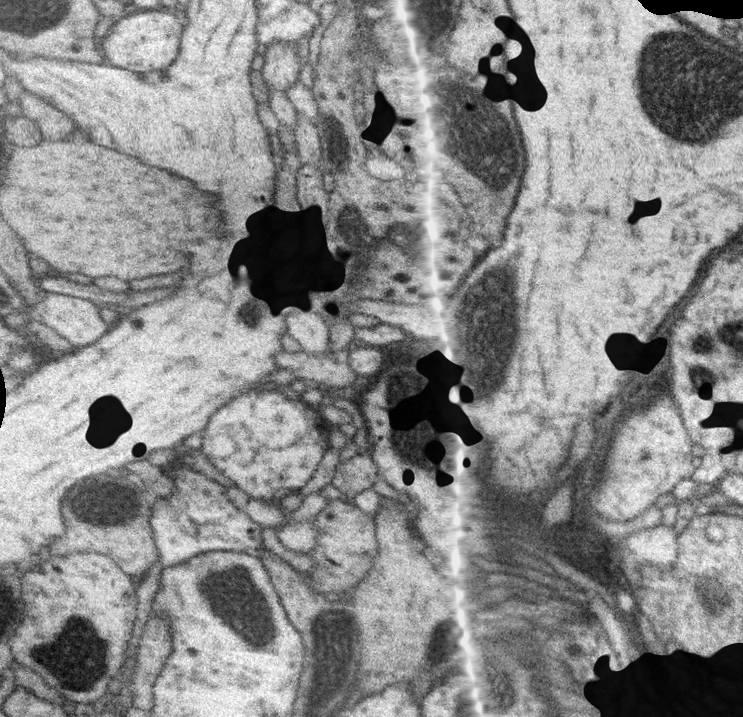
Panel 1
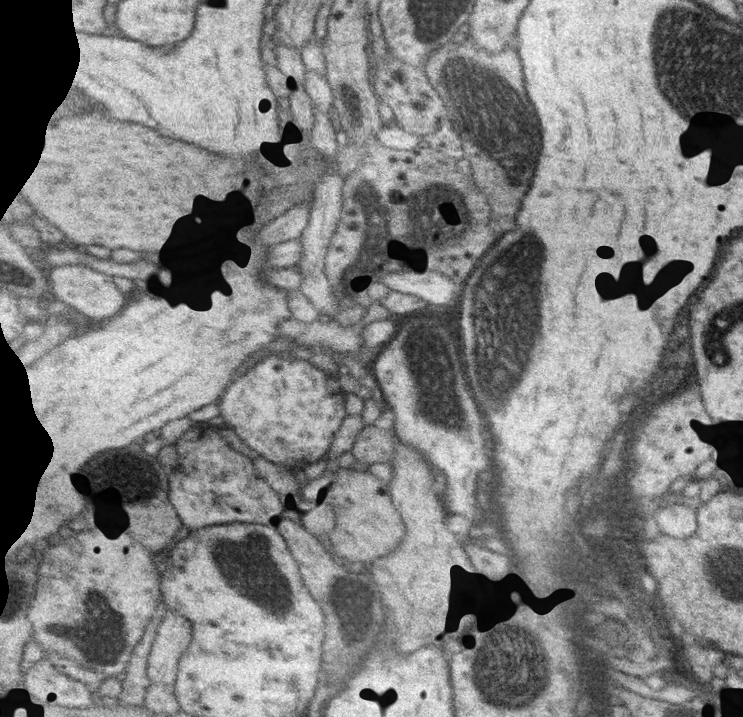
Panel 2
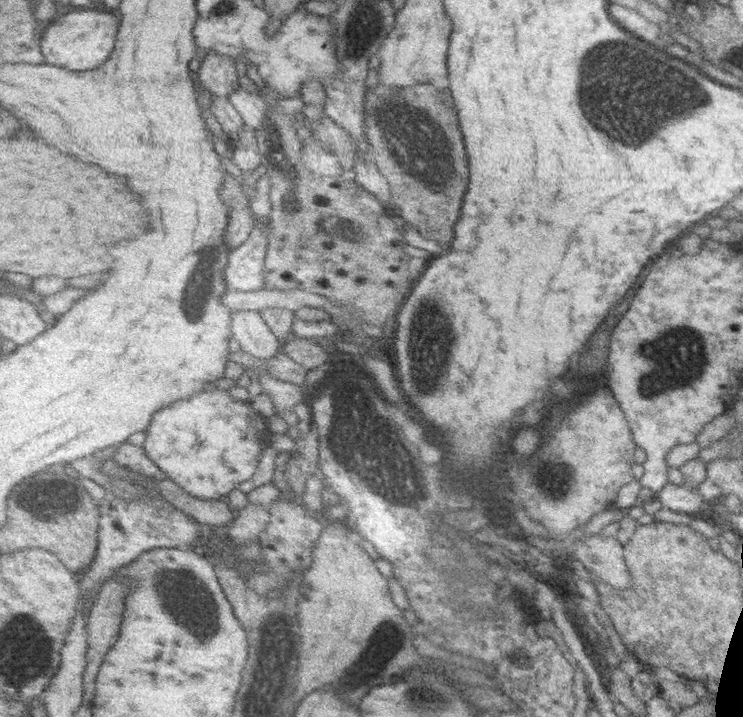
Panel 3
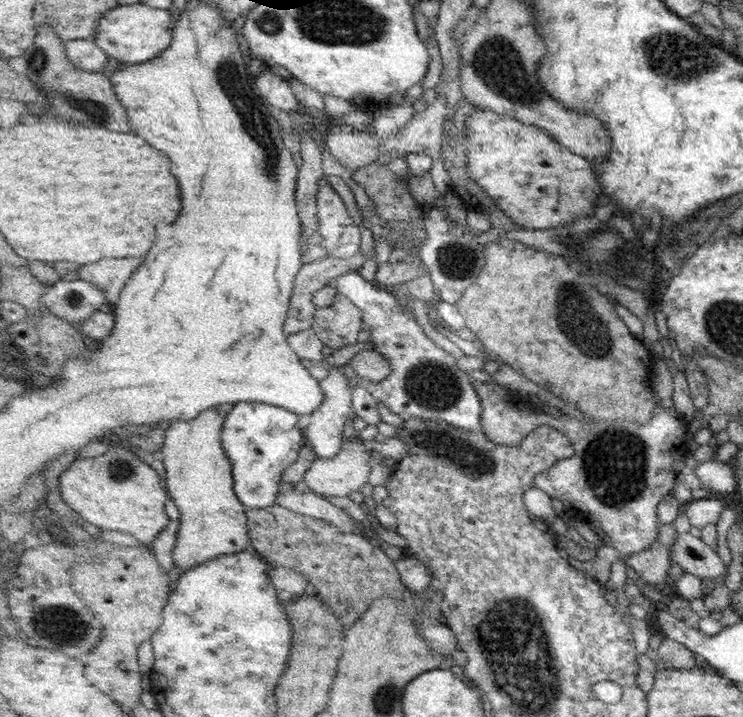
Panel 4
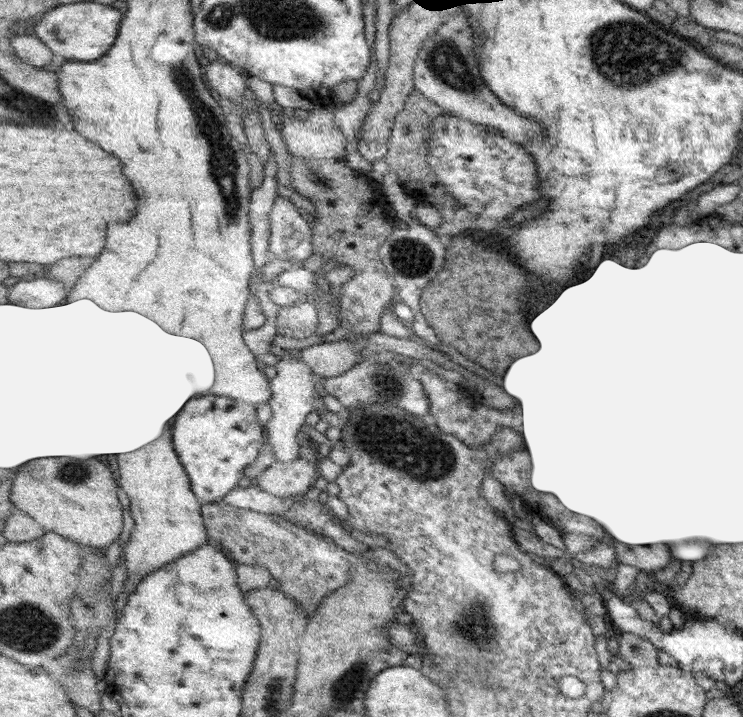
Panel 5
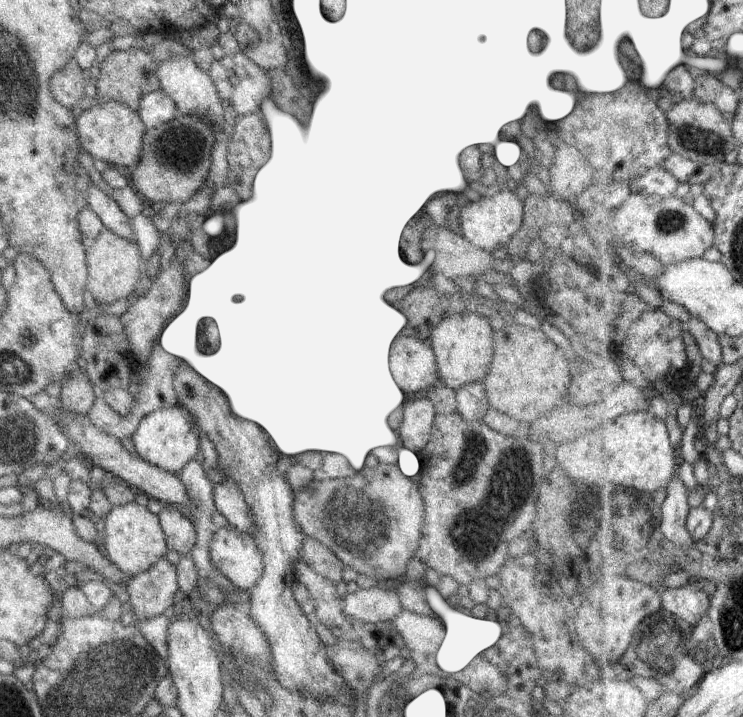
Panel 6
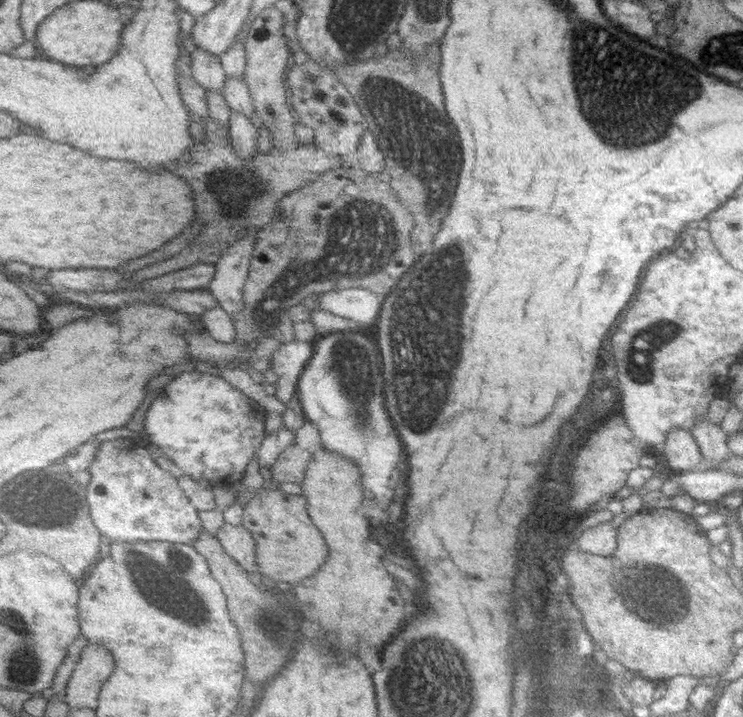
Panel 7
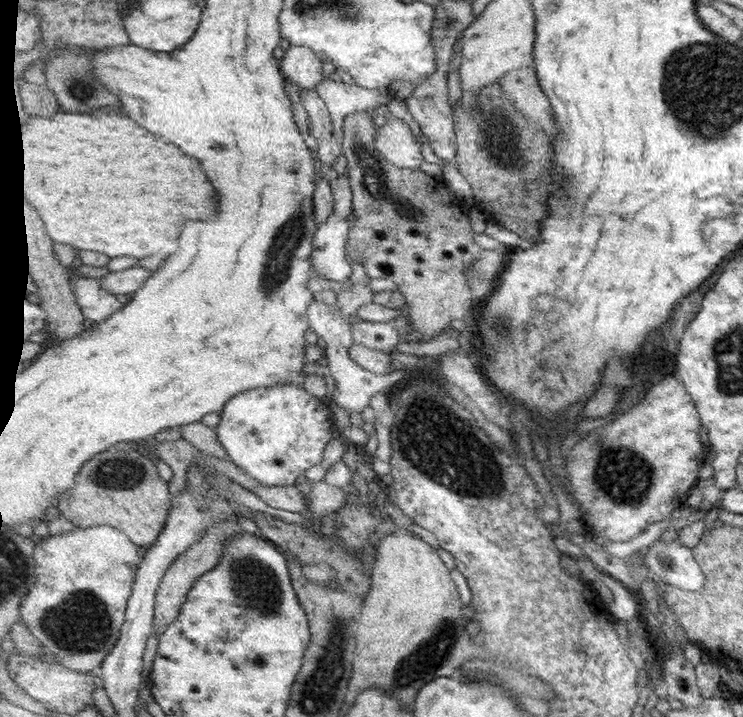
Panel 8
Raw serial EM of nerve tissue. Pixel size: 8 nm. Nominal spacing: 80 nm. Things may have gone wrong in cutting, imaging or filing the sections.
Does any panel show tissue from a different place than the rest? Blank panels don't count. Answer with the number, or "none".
6

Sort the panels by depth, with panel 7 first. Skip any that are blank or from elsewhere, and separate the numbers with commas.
7, 2, 1, 3, 8, 5, 4

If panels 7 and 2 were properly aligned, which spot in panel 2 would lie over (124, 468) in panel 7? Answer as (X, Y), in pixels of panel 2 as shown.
(202, 448)

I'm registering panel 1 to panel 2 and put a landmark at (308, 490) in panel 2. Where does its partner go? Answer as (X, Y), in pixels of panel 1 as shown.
(288, 520)

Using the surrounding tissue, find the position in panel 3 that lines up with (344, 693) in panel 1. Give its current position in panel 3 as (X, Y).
(288, 688)

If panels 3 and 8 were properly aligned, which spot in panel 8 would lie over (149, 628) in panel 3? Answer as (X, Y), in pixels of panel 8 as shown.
(212, 609)

